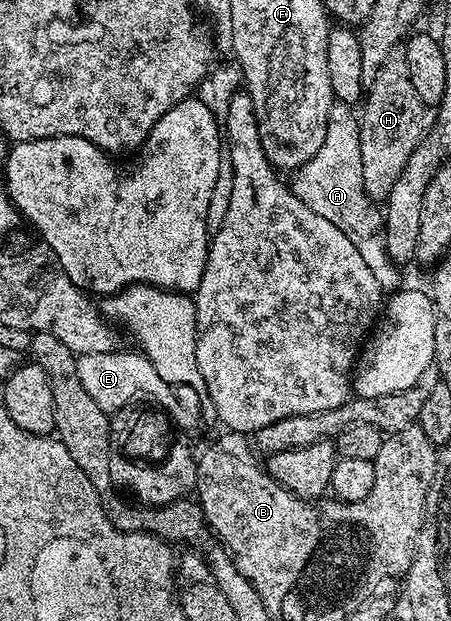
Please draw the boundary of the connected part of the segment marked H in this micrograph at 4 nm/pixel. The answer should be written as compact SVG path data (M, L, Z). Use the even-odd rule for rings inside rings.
M404 47L394 48L383 69L370 81L362 108L359 128L364 188L371 199L379 202L387 198L408 164L409 156L423 140L431 124L428 105L421 102L409 79Z

